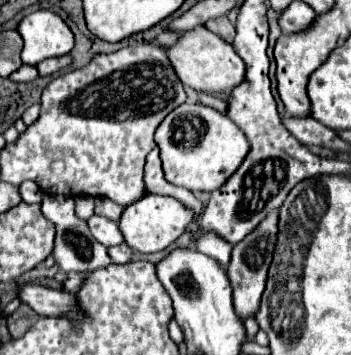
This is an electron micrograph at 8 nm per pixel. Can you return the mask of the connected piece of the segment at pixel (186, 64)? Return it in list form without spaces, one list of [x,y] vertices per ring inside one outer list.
[[[196,26],[192,30],[186,30],[180,34],[176,44],[166,48],[166,56],[180,78],[180,82],[186,88],[192,88],[196,92],[230,92],[234,86],[238,86],[244,80],[244,62],[242,58],[232,50],[232,44],[224,42],[220,36],[210,32],[206,26]]]

